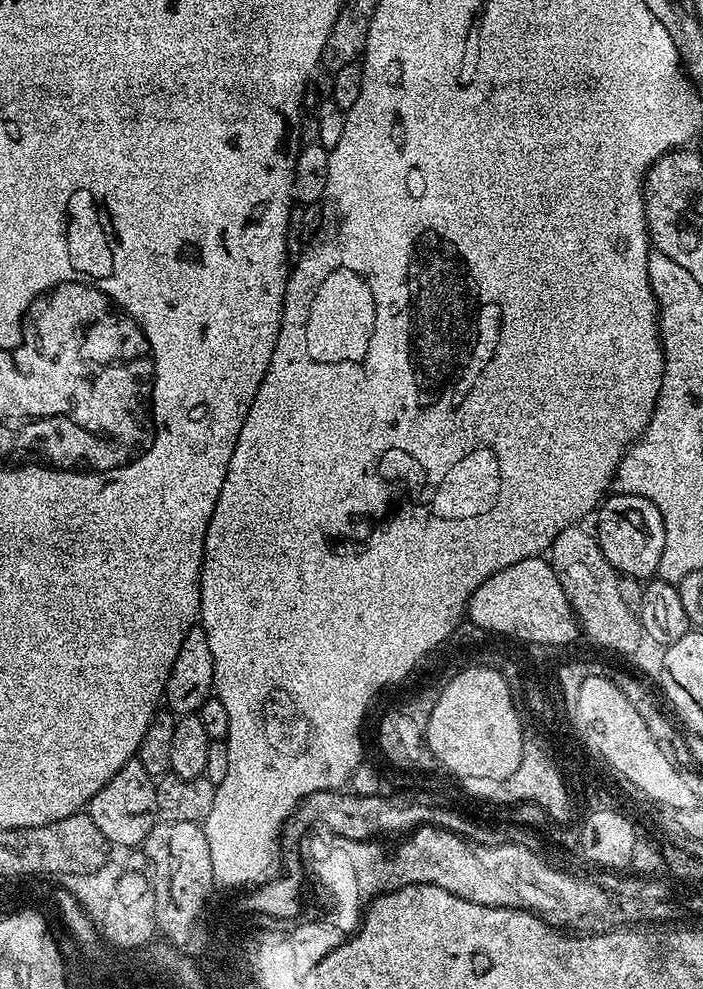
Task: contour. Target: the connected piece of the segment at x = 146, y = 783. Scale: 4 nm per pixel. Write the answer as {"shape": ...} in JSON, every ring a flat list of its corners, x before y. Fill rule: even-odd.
{"shape":[[133,758,94,794,94,798,86,806,86,812,94,820,94,825,102,830,109,845,120,848,132,848,143,845,150,830,158,823,158,798,156,797,156,780,146,769,142,762]]}

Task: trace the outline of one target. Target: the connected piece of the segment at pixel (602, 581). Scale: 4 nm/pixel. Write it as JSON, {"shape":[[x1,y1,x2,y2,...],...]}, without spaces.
{"shape":[[584,526,562,530,550,549,550,563,566,598,572,604,577,621,594,619,598,626,632,626,641,628,638,616,626,608,618,592,620,576,606,562,595,535]]}

